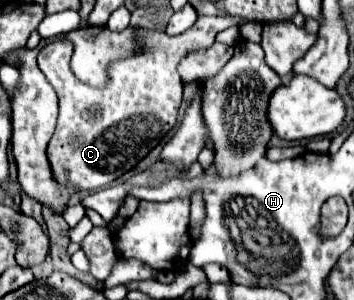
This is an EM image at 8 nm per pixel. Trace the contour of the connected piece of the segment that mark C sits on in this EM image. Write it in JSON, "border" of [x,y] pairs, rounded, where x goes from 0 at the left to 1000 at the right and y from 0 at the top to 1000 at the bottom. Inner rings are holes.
{"border":[[[562,53],[556,73],[506,120],[415,100],[410,127],[427,160],[370,200],[331,207],[308,293],[291,300],[263,300],[206,253],[195,227],[206,150],[189,127],[138,140],[105,200],[116,240],[167,320],[161,427],[133,487],[150,600],[195,613],[223,640],[280,633],[381,560],[500,407],[517,313],[517,273],[500,240],[511,187],[534,167],[596,153],[613,107],[675,80],[675,53]]]}

